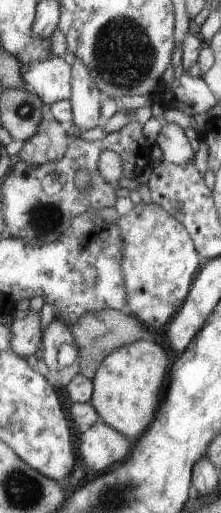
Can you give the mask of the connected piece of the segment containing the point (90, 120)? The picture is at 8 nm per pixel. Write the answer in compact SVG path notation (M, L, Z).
M76 58L72 65L70 85L73 124L79 127L81 132L95 128L101 115L101 91L88 66L79 58Z

